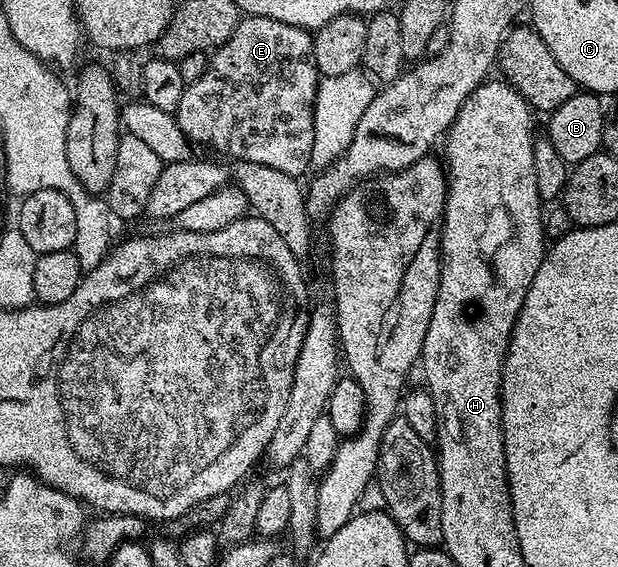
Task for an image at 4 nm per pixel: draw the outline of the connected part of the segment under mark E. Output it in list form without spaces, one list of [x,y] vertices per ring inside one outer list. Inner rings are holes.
[[[246,16],[239,19],[236,30],[228,42],[224,42],[218,48],[209,53],[206,72],[196,82],[186,85],[184,94],[180,98],[180,106],[176,113],[180,130],[184,130],[187,141],[195,145],[207,144],[218,152],[223,152],[226,158],[247,160],[264,166],[272,166],[272,170],[284,170],[284,174],[301,177],[305,168],[311,167],[313,134],[314,134],[314,99],[319,82],[318,67],[314,64],[314,38],[307,29],[297,28],[291,24],[285,24],[272,18],[263,16]]]

